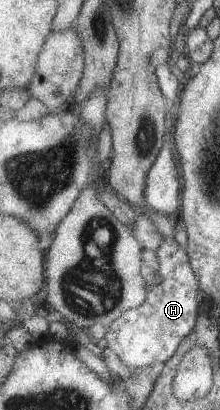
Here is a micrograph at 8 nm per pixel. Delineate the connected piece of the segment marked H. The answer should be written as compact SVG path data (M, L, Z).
M167 237L163 241L162 247L157 251L158 259L161 263L161 274L165 281L148 285L148 297L144 305L131 309L124 316L119 317L112 325L106 328L105 339L108 348L117 355L121 365L125 365L127 370L134 372L137 369L147 369L157 363L164 365L177 353L181 343L197 328L197 321L200 318L199 289L200 282L192 269L192 263L185 247L181 247L174 237Z

